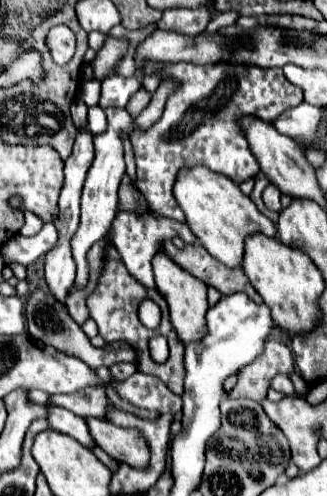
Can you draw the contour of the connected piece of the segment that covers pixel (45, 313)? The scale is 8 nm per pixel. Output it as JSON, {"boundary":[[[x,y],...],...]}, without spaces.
{"boundary":[[[43,285],[33,289],[31,295],[27,297],[25,303],[25,321],[27,321],[27,331],[33,339],[51,345],[67,355],[75,355],[79,359],[83,359],[89,367],[101,367],[101,365],[113,365],[119,361],[127,361],[127,363],[135,363],[135,351],[131,351],[129,343],[107,343],[103,349],[97,349],[89,343],[89,337],[83,333],[83,329],[69,317],[67,307],[63,307]]]}

